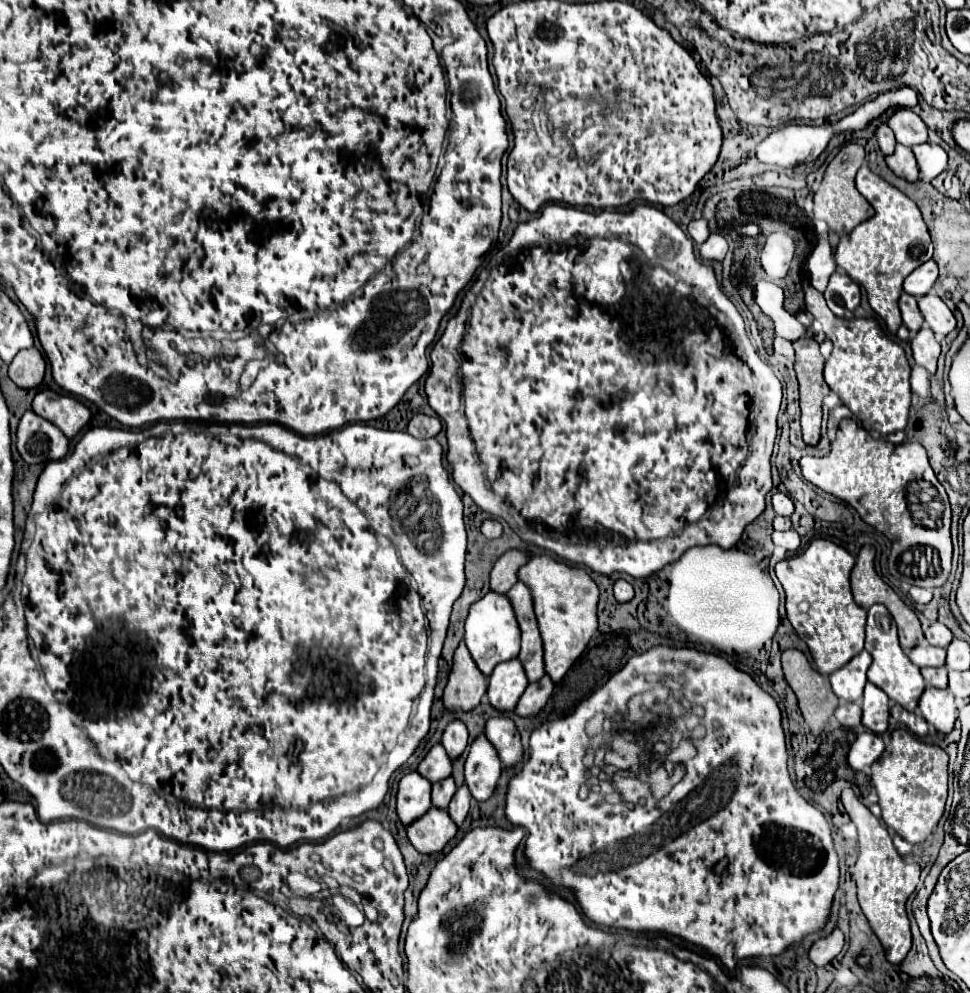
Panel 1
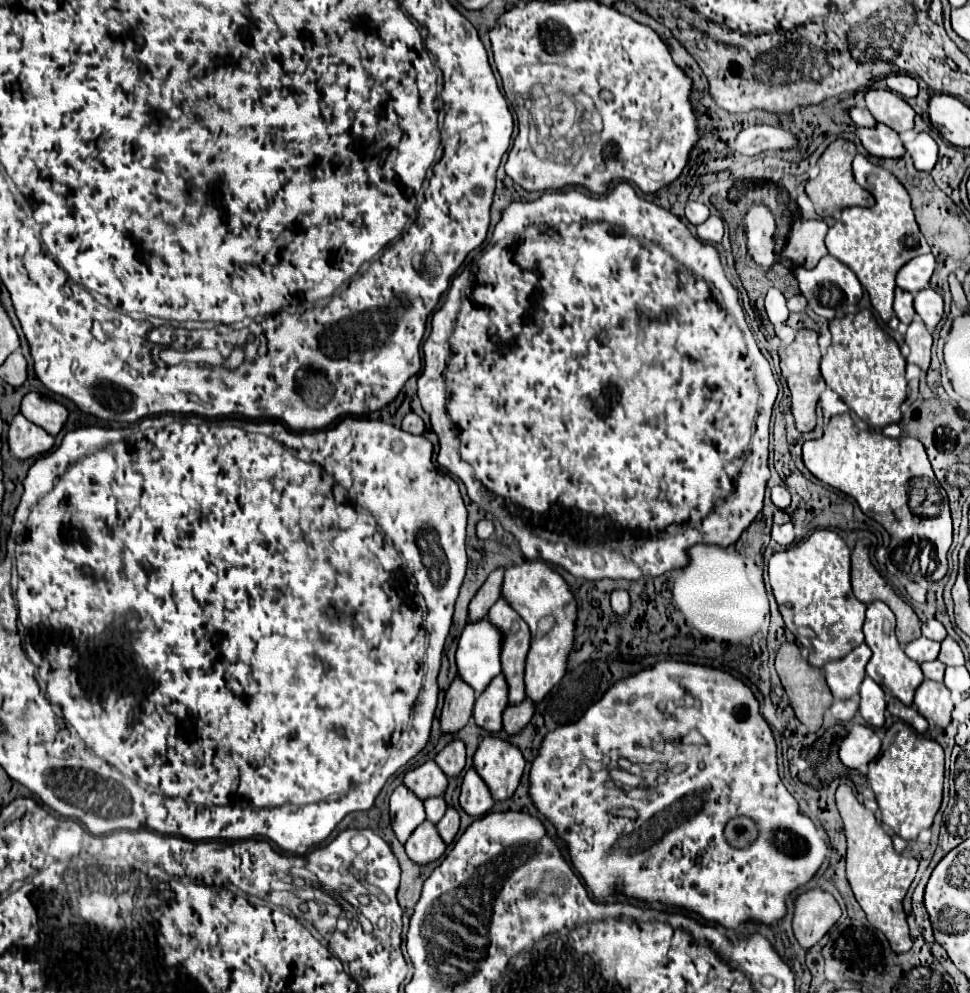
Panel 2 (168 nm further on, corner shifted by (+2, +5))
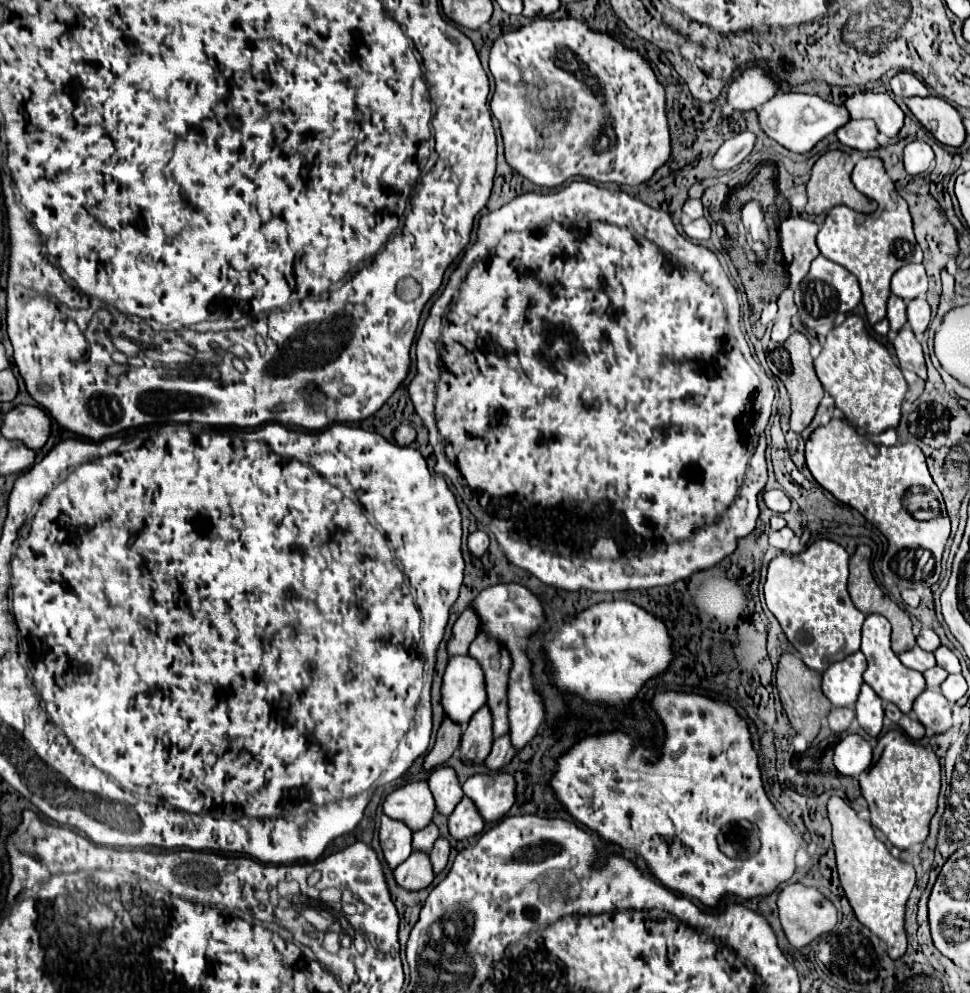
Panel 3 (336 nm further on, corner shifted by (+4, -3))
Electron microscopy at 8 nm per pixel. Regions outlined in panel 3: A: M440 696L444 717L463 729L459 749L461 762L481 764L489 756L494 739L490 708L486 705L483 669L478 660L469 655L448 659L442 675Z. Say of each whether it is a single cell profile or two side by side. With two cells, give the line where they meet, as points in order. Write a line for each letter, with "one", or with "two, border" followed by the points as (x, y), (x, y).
A: two, border (485, 705), (468, 720), (463, 730)

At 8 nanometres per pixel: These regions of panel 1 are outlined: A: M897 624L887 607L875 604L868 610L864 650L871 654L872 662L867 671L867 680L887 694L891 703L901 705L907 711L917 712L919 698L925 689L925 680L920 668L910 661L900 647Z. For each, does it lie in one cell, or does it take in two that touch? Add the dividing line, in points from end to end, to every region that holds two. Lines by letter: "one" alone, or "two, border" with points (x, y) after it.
A: one

